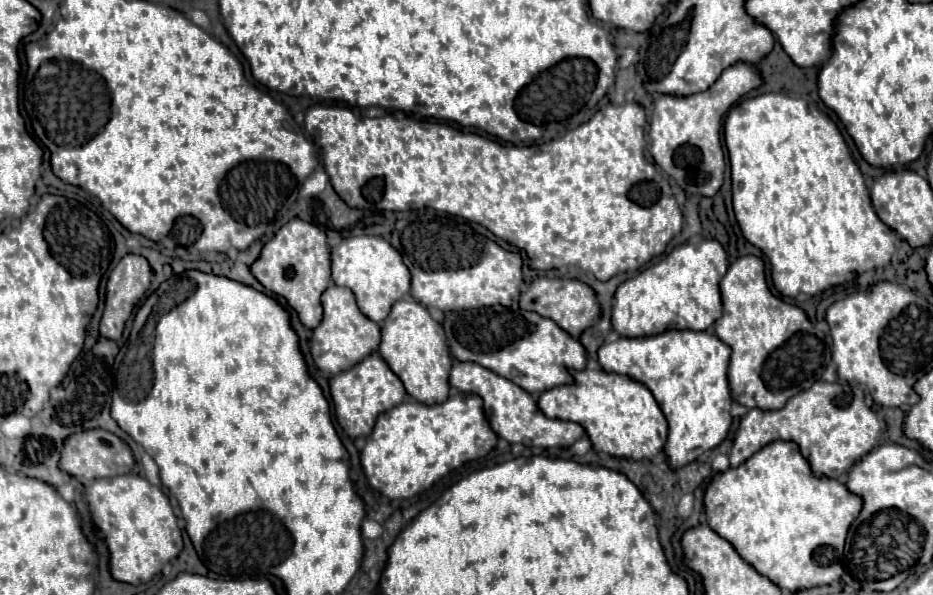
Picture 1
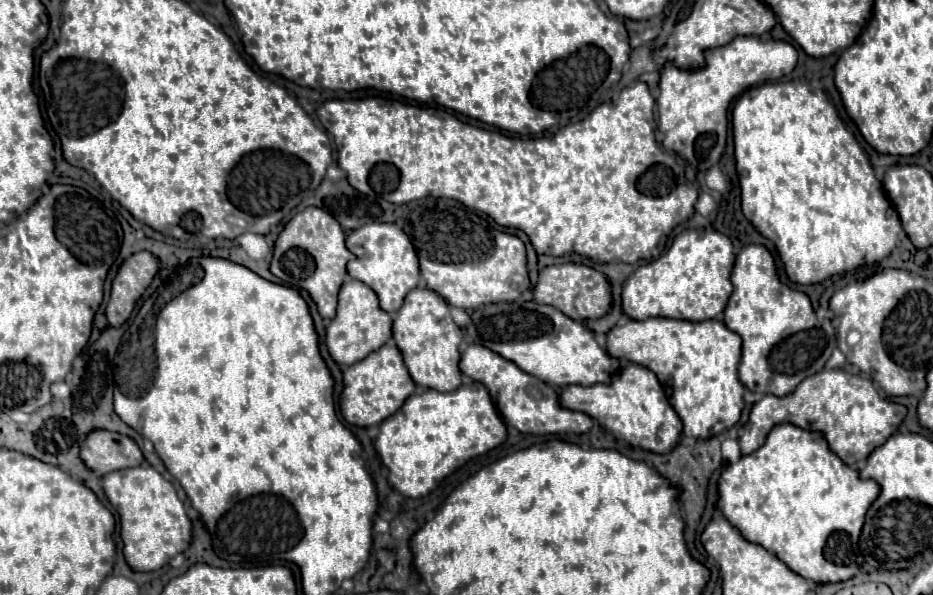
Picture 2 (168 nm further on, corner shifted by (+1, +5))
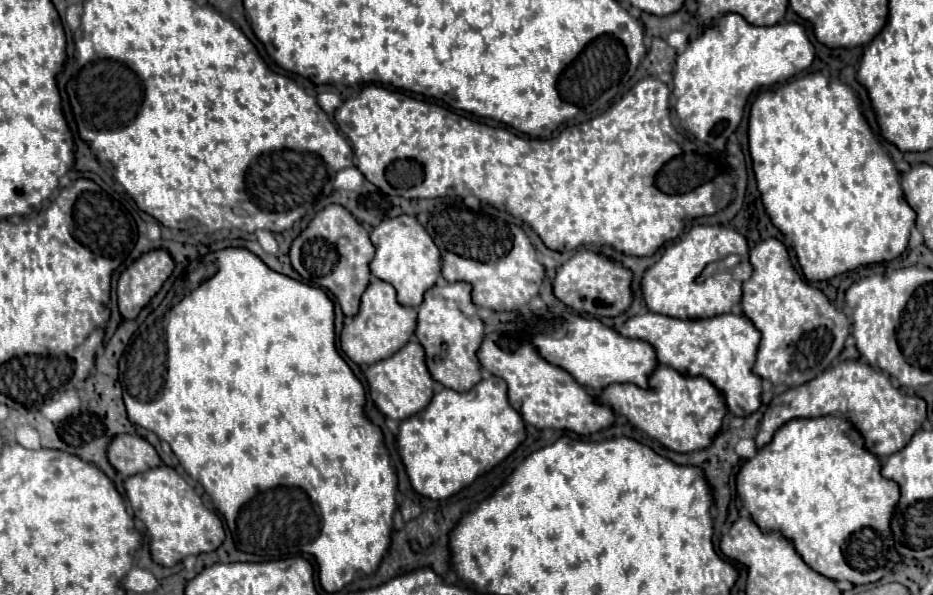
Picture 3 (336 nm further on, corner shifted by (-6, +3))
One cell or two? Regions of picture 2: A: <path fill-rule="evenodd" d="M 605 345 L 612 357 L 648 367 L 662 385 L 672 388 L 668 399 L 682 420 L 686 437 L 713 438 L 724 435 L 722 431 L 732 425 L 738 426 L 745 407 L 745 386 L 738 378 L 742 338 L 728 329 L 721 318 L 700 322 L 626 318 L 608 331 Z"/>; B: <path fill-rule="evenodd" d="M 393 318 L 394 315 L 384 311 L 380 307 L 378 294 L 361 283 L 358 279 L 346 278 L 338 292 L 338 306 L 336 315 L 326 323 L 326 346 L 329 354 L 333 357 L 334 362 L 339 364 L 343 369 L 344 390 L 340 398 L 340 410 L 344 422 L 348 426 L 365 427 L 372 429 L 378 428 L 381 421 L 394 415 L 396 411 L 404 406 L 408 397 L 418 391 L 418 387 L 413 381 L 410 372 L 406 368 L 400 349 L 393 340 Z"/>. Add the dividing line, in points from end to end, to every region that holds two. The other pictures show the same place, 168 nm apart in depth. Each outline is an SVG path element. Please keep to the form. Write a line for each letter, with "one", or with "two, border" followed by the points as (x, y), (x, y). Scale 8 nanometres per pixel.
A: one
B: two, border (392, 340), (385, 342), (363, 358), (344, 368)

